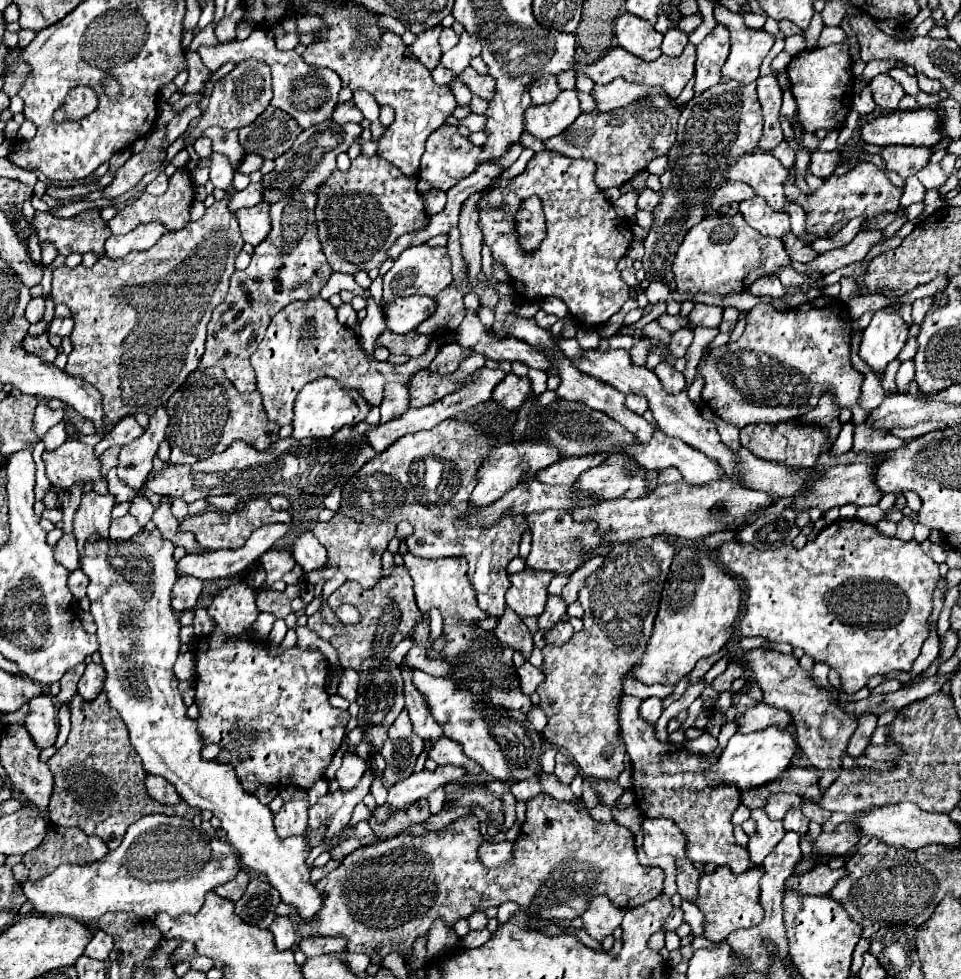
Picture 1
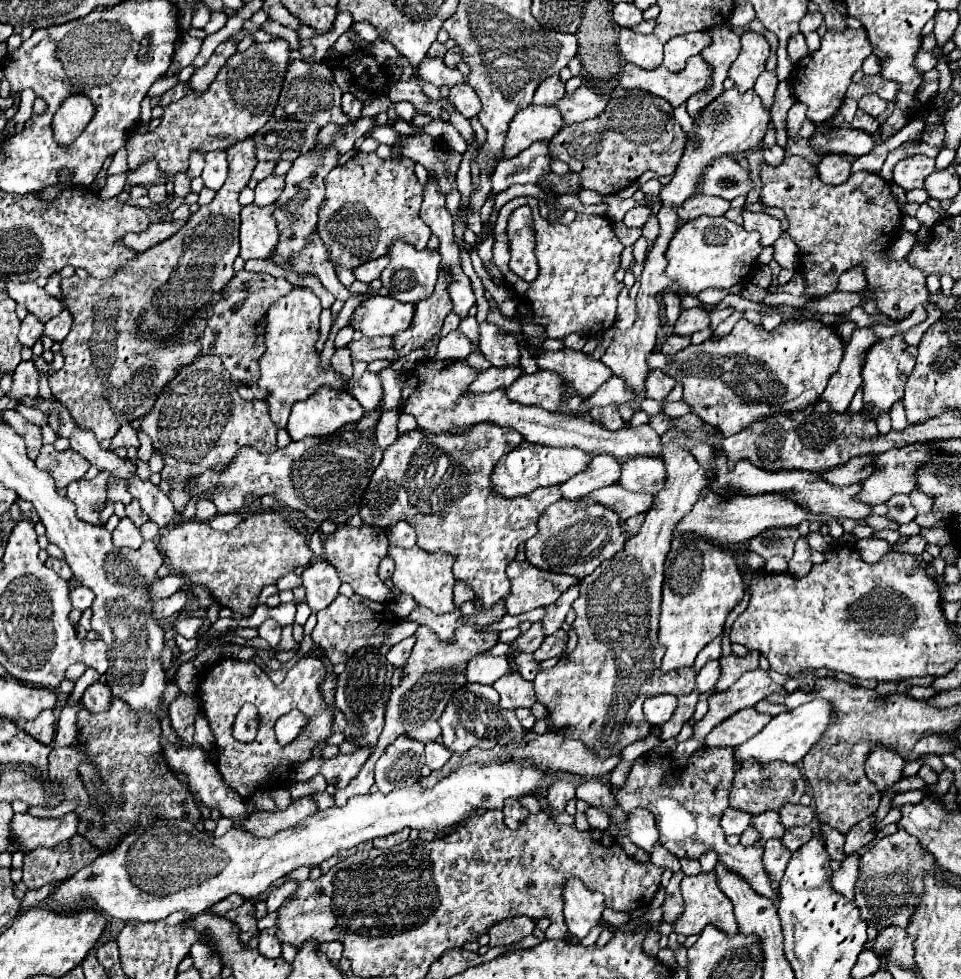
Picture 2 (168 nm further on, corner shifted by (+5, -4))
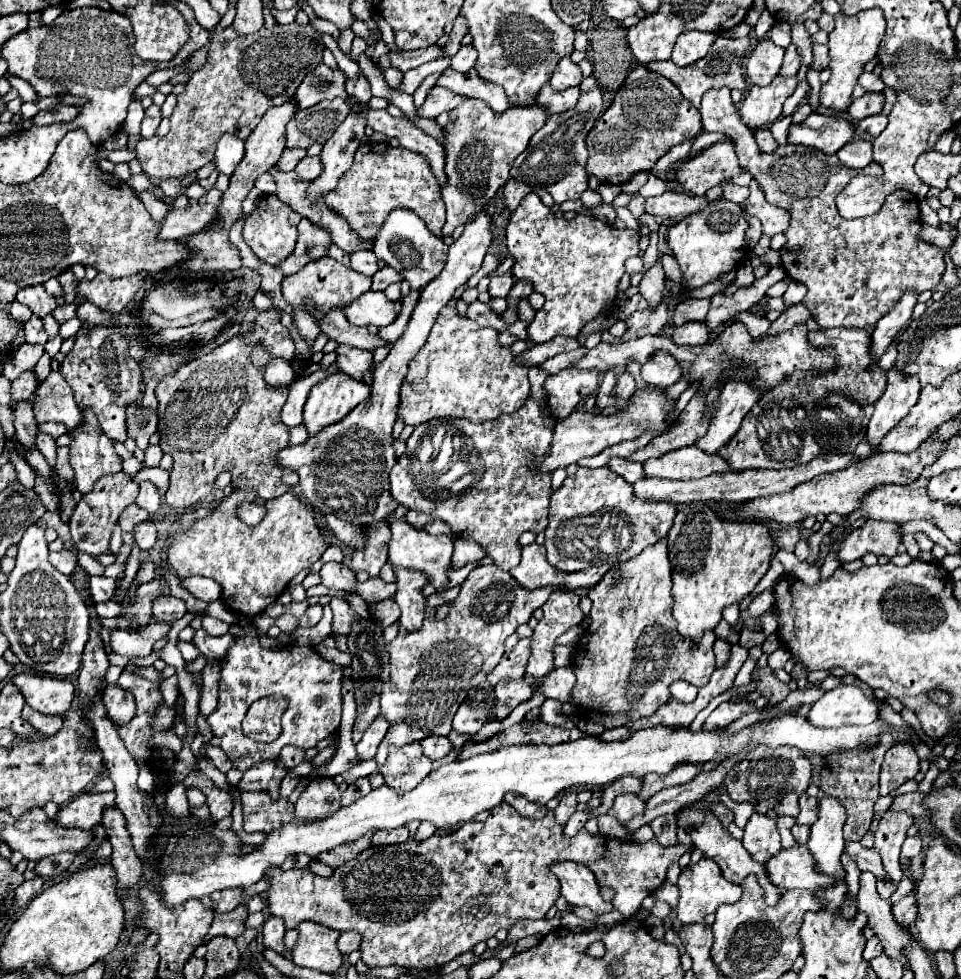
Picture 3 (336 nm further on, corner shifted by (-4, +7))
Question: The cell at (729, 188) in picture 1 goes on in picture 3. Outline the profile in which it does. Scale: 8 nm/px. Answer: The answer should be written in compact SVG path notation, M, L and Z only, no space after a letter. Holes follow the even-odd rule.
M662 193L658 197L650 197L644 203L644 211L654 217L678 217L678 215L690 215L700 209L704 209L708 201L704 197L692 197L686 193Z

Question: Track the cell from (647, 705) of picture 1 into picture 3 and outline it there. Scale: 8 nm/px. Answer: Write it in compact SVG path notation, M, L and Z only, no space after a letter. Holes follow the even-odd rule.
M676 681L670 685L670 693L674 699L678 699L680 703L692 703L696 699L696 693L700 689L688 681Z

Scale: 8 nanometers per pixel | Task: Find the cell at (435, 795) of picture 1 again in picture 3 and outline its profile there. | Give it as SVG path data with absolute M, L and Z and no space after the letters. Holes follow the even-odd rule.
M428 821L421 822L420 826L418 827L413 839L416 842L422 842L432 836L436 832L437 828Z

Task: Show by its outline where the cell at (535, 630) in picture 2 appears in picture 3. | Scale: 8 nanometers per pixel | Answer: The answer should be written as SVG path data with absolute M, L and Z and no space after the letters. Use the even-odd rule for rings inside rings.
M520 639L518 645L500 659L496 669L492 669L492 673L488 675L488 683L494 687L502 679L520 679L520 677L524 677L528 657L530 657L530 639Z

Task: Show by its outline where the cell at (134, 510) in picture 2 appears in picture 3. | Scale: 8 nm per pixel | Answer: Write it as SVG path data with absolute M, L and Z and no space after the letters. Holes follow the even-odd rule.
M142 481L140 483L140 493L136 497L136 503L142 509L146 509L148 513L156 513L158 507L160 507L160 499L162 497L158 495L158 489L154 487L154 483L150 483L150 481Z

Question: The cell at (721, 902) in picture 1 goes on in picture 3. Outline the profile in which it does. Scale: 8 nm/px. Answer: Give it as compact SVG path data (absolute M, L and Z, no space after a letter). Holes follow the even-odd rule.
M702 859L696 865L682 869L682 873L678 877L678 889L680 889L680 901L678 901L676 911L678 911L678 919L682 923L704 921L704 917L708 913L716 913L716 909L720 905L736 903L742 897L742 887L732 881L726 881L720 867L712 859Z

